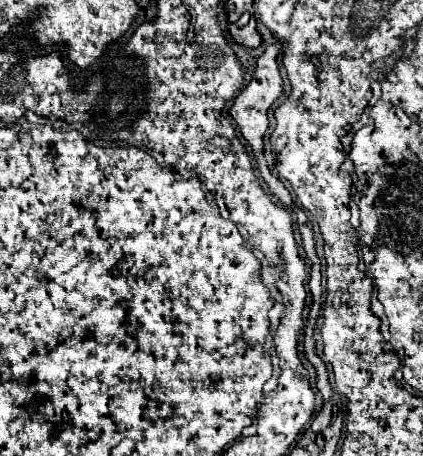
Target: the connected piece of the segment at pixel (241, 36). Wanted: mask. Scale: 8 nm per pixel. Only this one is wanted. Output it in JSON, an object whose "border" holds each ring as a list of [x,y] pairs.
{"border":[[[248,22],[246,26],[230,26],[228,28],[232,40],[244,48],[258,48],[262,44],[262,38],[256,30],[256,22]]]}

